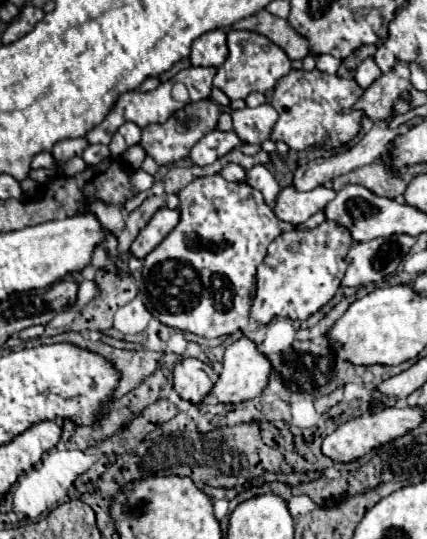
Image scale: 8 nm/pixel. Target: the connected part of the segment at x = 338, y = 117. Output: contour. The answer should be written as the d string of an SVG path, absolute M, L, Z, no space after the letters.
M292 69L274 87L272 105L280 117L272 129L270 139L274 143L284 141L294 151L304 151L310 147L322 147L330 151L346 145L362 129L362 109L352 109L362 93L364 89L354 79L322 73L318 69Z

